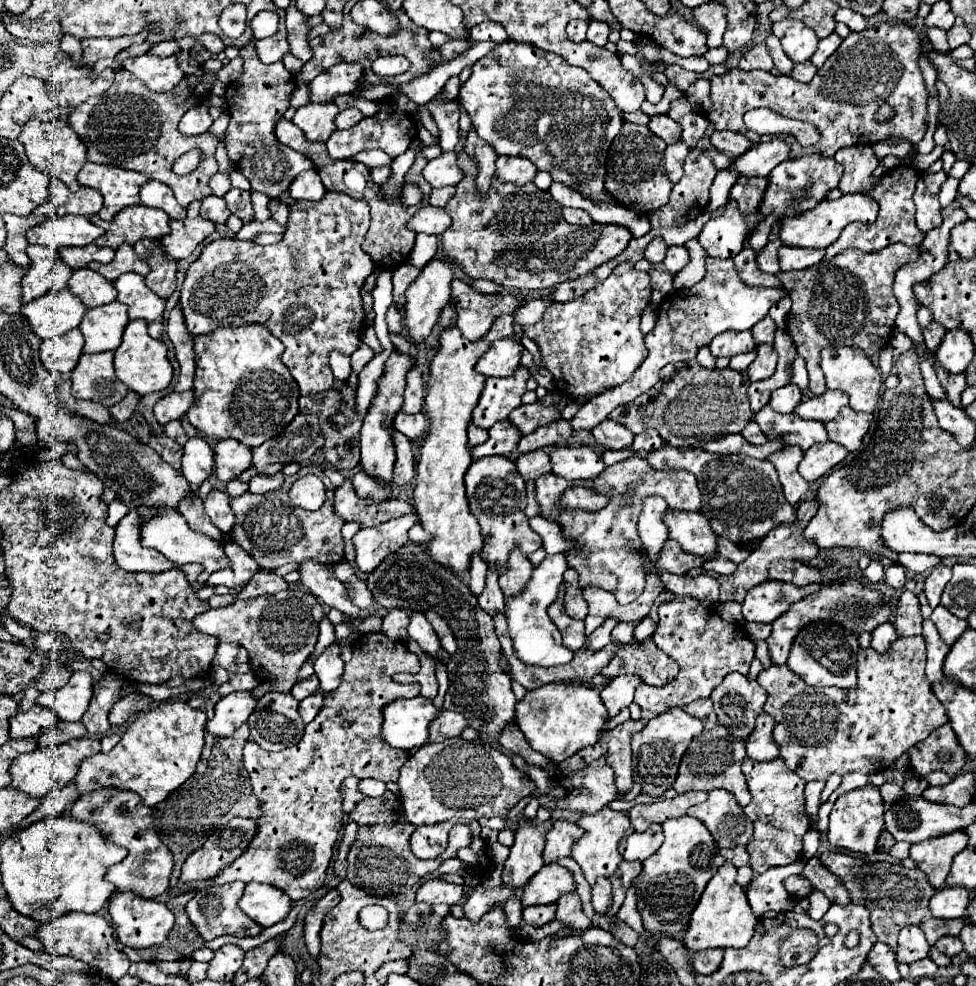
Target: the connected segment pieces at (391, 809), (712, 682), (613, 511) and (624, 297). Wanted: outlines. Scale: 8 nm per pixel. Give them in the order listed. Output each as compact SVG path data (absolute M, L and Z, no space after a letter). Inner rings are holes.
M386 791L382 797L364 797L352 811L352 821L358 825L358 837L348 853L348 881L364 889L370 897L396 897L416 887L428 873L436 871L450 853L436 859L418 859L410 849L414 827L406 820L401 799Z
M676 597L670 603L662 603L658 615L658 633L654 633L652 639L656 641L658 649L678 661L680 673L672 683L664 687L640 685L636 689L634 701L642 709L660 715L672 707L684 707L690 701L710 697L714 687L720 685L722 679L732 671L748 675L750 663L754 659L754 643L748 639L742 625L722 621L714 609L702 607L692 597Z
M630 457L612 467L606 467L594 481L568 481L554 473L546 473L540 479L536 479L536 499L542 507L542 517L548 517L562 525L564 533L576 545L576 551L570 551L566 559L568 559L568 565L578 571L582 589L588 585L598 585L610 591L620 605L626 605L626 603L632 603L642 593L646 569L652 569L654 573L670 571L676 575L686 575L690 569L702 565L704 561L702 557L684 553L680 545L672 539L666 541L666 547L662 549L658 563L656 565L650 563L646 549L636 533L638 515L642 511L642 499L648 495L664 497L668 501L668 507L672 509L700 511L700 491L696 485L696 477L692 473L686 473L684 469L656 471L650 467L650 463L644 457ZM568 487L588 487L598 493L610 495L610 505L595 513L562 509L556 505L556 502Z
M620 263L614 267L608 279L598 281L596 287L588 289L582 297L568 303L554 303L546 311L546 317L534 325L524 325L524 335L530 337L542 351L544 367L554 375L554 379L564 385L564 391L570 397L580 395L596 395L602 387L618 387L632 377L632 373L646 359L644 335L640 331L640 315L650 303L650 275L644 271L636 271L634 263Z

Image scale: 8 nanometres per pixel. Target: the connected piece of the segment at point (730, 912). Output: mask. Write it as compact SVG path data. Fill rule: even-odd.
M726 861L716 875L710 879L706 885L700 903L696 905L688 931L684 935L684 945L688 951L704 951L710 947L734 947L742 949L748 945L748 941L754 935L754 925L756 925L756 915L752 913L744 889L736 883L736 869L730 861Z

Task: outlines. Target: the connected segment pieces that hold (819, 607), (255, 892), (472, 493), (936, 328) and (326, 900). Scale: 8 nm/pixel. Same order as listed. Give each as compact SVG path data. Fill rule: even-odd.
M850 575L846 579L832 581L832 583L822 583L822 589L818 593L812 593L810 597L804 597L802 601L796 601L794 605L790 605L790 609L786 613L782 613L782 617L778 617L772 623L772 633L766 639L768 647L770 647L770 659L776 665L786 663L790 647L794 643L794 637L806 625L812 625L812 623L818 623L818 621L828 621L828 623L842 625L850 633L860 635L864 631L872 633L878 625L890 621L890 615L892 615L892 605L888 601L884 601L884 593L880 593L878 589L866 587L858 579L858 575Z
M248 883L240 899L240 909L262 927L270 927L286 919L292 909L292 901L286 893L266 883Z
M496 455L472 461L472 465L466 471L466 497L472 515L478 519L482 527L484 547L480 555L486 563L494 563L498 573L506 571L506 561L514 547L520 547L524 555L530 555L532 551L542 547L542 539L538 539L538 535L530 529L528 517L524 513L526 483L518 475L512 459Z
M932 321L928 327L924 327L922 329L922 335L924 335L926 347L930 351L936 351L938 345L940 345L940 341L942 341L942 337L944 337L944 333L946 333L946 329L940 323L936 323L936 321Z
M330 889L320 901L316 901L316 905L308 911L306 921L304 921L304 941L306 941L308 953L310 953L316 967L318 967L318 955L320 955L320 937L318 937L318 933L322 929L322 919L334 907L334 901L338 905L340 895L338 895L336 889Z

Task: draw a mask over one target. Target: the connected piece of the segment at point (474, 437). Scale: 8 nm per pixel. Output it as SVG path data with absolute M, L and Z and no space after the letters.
M470 425L470 427L468 427L468 447L470 447L470 449L472 449L474 445L484 443L486 439L488 439L488 431L484 431L484 429L476 427L476 425Z

